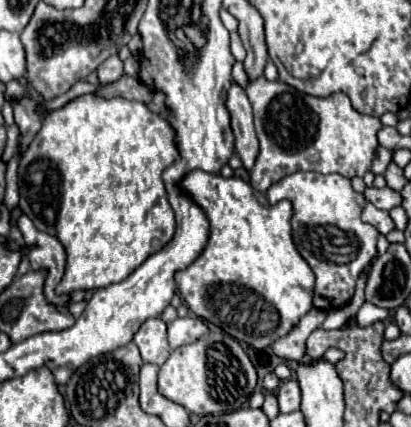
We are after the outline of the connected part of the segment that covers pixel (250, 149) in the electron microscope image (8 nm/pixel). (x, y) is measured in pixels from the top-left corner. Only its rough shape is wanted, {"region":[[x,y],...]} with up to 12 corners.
{"region":[[232,82],[226,108],[236,152],[250,170],[258,156],[252,106],[246,90]]}

